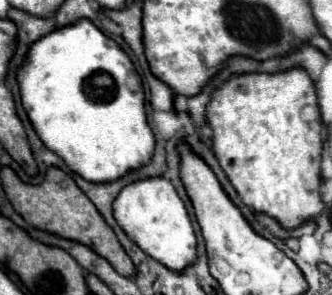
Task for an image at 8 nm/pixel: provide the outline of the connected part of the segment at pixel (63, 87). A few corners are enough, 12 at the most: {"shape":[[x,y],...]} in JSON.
{"shape":[[88,18],[16,72],[38,138],[90,182],[150,162],[132,60]]}

